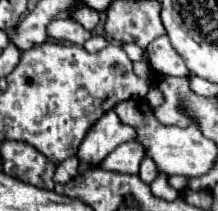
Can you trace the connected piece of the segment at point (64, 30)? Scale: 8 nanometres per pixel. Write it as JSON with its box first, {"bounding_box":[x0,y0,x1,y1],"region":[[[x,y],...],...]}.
{"bounding_box":[47,18,75,44],"region":[[[53,18],[47,26],[47,34],[57,42],[75,44],[75,22],[71,22],[69,18]]]}

